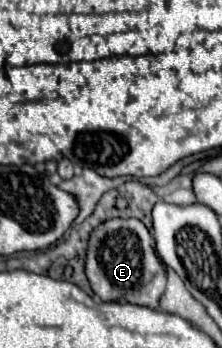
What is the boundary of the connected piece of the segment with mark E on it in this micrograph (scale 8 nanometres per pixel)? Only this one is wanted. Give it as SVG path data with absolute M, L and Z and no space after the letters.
M135 218L105 220L93 228L87 246L85 274L93 292L105 302L129 302L157 308L165 292L165 266L157 256L155 240L149 228Z

